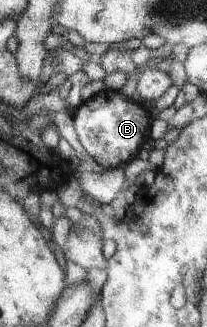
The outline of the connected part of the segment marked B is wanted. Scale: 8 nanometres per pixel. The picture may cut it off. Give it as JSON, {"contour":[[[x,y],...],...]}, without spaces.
{"contour":[[[103,89],[73,112],[74,127],[82,147],[103,169],[124,168],[151,139],[152,117],[141,103],[115,90]]]}

